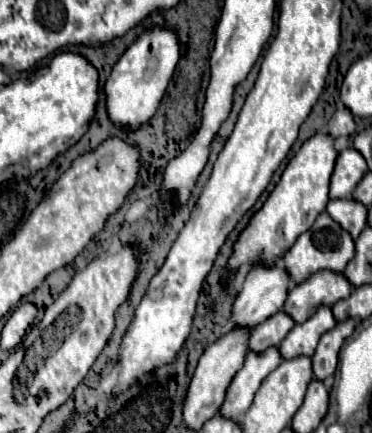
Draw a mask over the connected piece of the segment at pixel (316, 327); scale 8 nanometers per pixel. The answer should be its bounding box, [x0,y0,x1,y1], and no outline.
[279,307,335,359]

